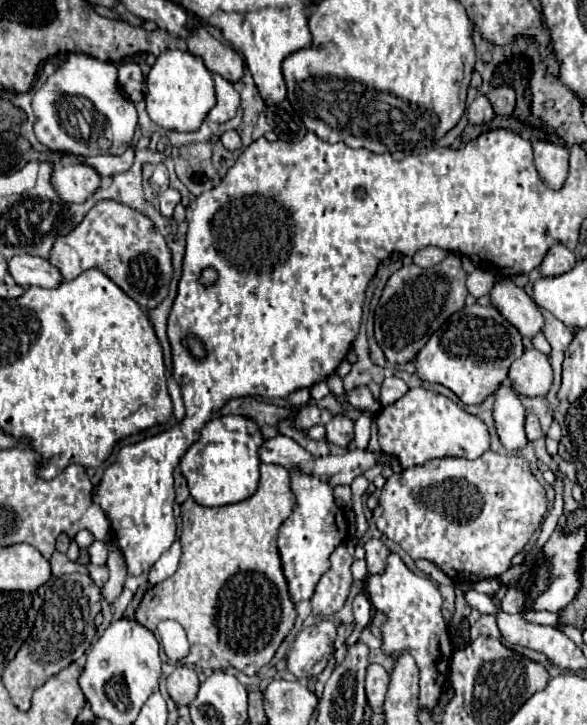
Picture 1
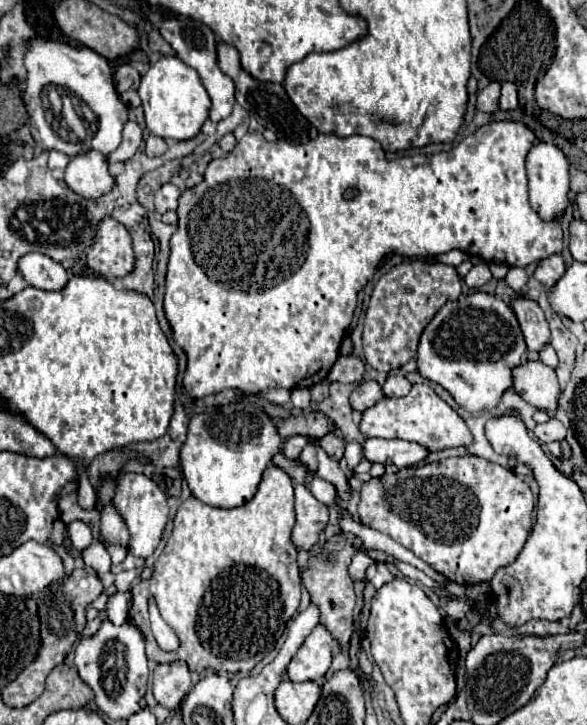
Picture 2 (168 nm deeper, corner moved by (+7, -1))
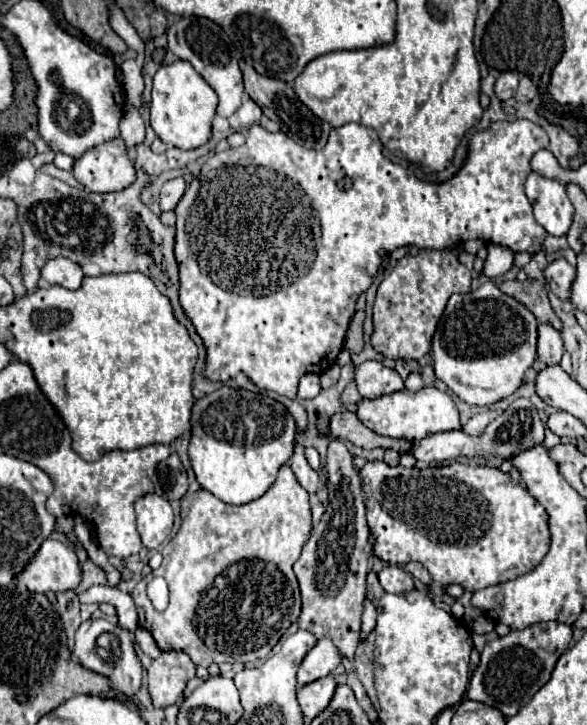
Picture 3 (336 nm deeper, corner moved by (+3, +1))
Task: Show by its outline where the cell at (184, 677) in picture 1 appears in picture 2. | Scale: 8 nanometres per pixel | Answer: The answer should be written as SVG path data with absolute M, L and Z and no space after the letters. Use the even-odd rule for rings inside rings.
M183 661L161 663L153 673L153 695L155 701L167 709L177 709L181 699L193 686L189 669Z

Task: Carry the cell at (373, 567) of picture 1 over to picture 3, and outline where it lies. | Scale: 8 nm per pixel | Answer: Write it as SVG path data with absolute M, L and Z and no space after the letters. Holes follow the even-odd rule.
M387 565L379 571L381 587L387 593L403 593L407 589L413 589L413 577L409 571L405 571L399 565Z

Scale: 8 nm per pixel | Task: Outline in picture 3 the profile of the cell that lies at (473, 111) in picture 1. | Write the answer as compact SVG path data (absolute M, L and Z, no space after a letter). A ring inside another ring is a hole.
M515 71L501 73L501 77L495 81L495 87L493 87L495 97L499 101L509 101L515 95L517 83L519 83L519 73L515 73Z

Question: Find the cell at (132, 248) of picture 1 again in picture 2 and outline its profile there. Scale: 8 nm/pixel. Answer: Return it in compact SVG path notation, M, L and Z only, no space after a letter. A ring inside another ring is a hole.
M105 219L99 225L93 247L87 251L85 263L91 275L101 273L107 279L121 279L121 275L133 271L133 247L129 231L125 231L125 227L121 227L121 223L115 219Z

